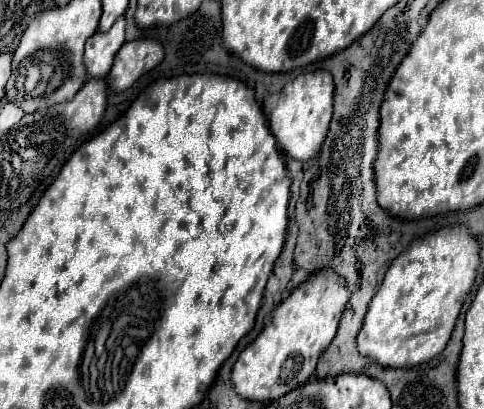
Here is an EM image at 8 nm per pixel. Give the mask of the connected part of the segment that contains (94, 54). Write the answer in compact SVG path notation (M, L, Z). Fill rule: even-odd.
M119 16L109 32L97 32L85 44L85 66L91 78L105 78L113 58L125 42L125 16Z

